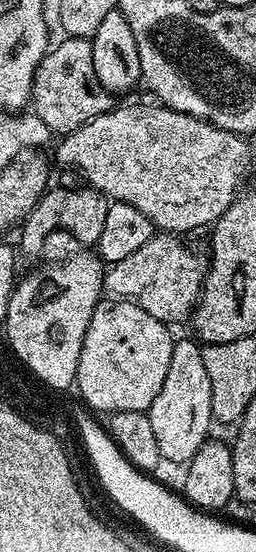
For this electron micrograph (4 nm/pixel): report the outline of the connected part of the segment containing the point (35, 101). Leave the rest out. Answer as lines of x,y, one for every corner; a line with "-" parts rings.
63,38
58,47
50,46
39,61
31,98
31,111
47,125
51,133
70,135
87,121
113,110
114,96
99,81
95,73
93,44
88,38

